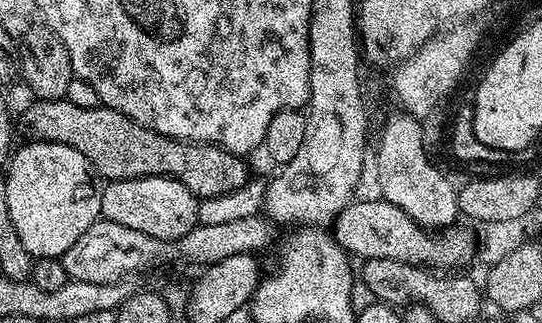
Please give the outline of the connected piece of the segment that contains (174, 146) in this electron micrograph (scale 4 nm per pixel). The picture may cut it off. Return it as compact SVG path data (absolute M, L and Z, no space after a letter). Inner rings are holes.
M34 99L21 112L21 132L30 141L42 140L43 142L55 142L63 146L71 146L91 162L91 166L102 181L130 180L131 178L143 178L144 176L166 176L172 180L183 182L191 194L201 200L215 198L217 195L231 194L245 186L250 179L249 168L244 164L242 157L236 152L228 152L226 148L220 148L218 144L198 144L176 140L170 136L159 134L139 122L135 122L127 114L123 114L114 108L98 106L75 106L70 100L39 100Z

